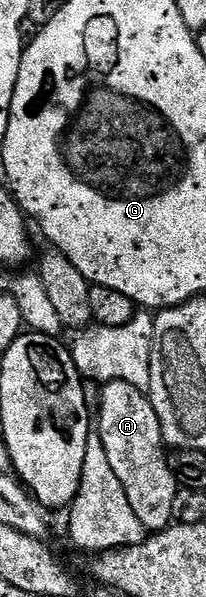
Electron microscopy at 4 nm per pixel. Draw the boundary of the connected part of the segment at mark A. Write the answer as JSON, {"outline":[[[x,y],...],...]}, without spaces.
{"outline":[[[113,381],[104,384],[97,402],[97,432],[111,469],[116,474],[117,481],[123,485],[129,505],[141,525],[149,533],[163,531],[170,526],[179,481],[175,477],[174,468],[171,469],[165,459],[160,421],[150,396],[128,382]]]}

